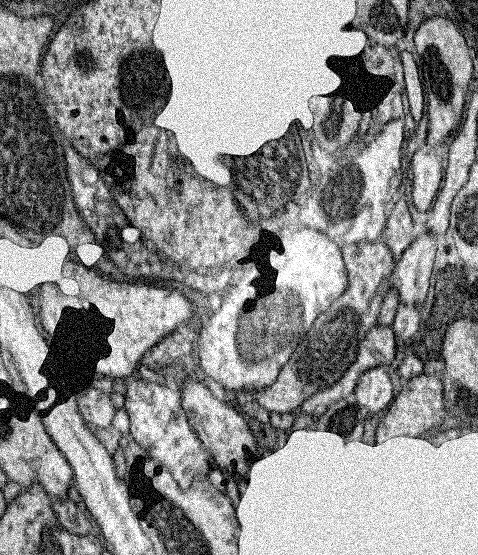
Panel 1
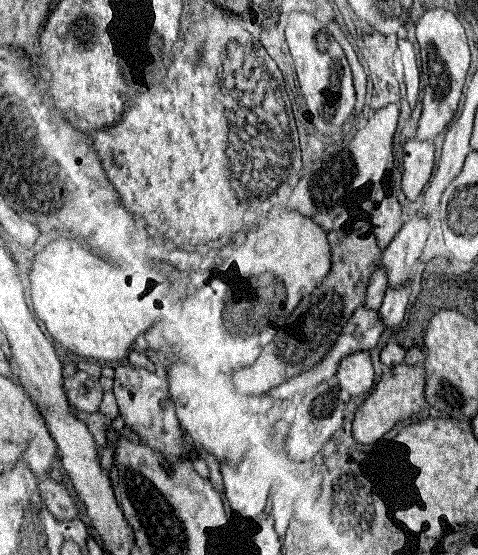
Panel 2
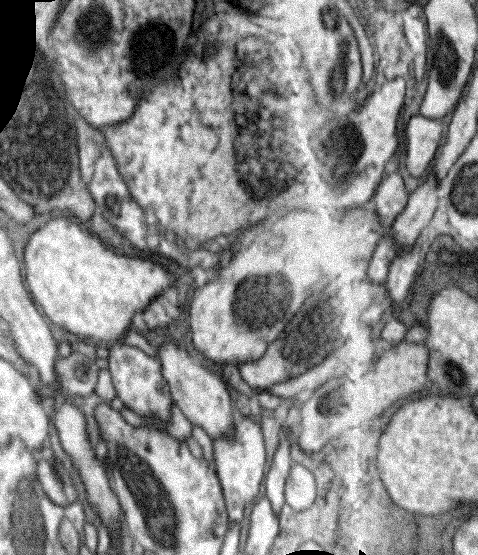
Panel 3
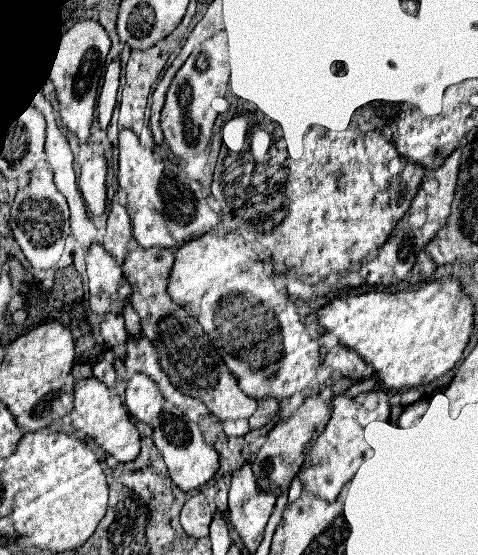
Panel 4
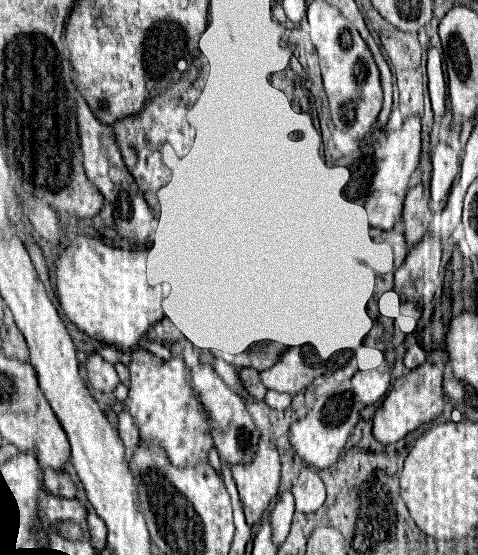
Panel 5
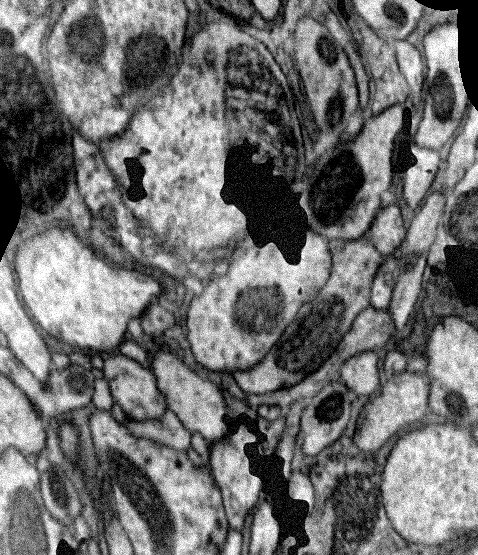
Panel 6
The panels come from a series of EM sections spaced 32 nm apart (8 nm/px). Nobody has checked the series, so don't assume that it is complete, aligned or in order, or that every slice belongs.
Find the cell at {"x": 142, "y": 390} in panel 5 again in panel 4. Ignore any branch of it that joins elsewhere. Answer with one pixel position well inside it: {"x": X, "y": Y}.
{"x": 355, "y": 437}

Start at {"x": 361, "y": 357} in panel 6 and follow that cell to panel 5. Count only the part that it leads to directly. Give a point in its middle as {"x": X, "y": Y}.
{"x": 370, "y": 383}

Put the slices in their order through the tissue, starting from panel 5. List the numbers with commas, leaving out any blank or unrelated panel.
5, 4, 1, 2, 3, 6

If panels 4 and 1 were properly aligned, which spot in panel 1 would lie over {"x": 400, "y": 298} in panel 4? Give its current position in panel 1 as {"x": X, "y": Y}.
{"x": 118, "y": 288}

